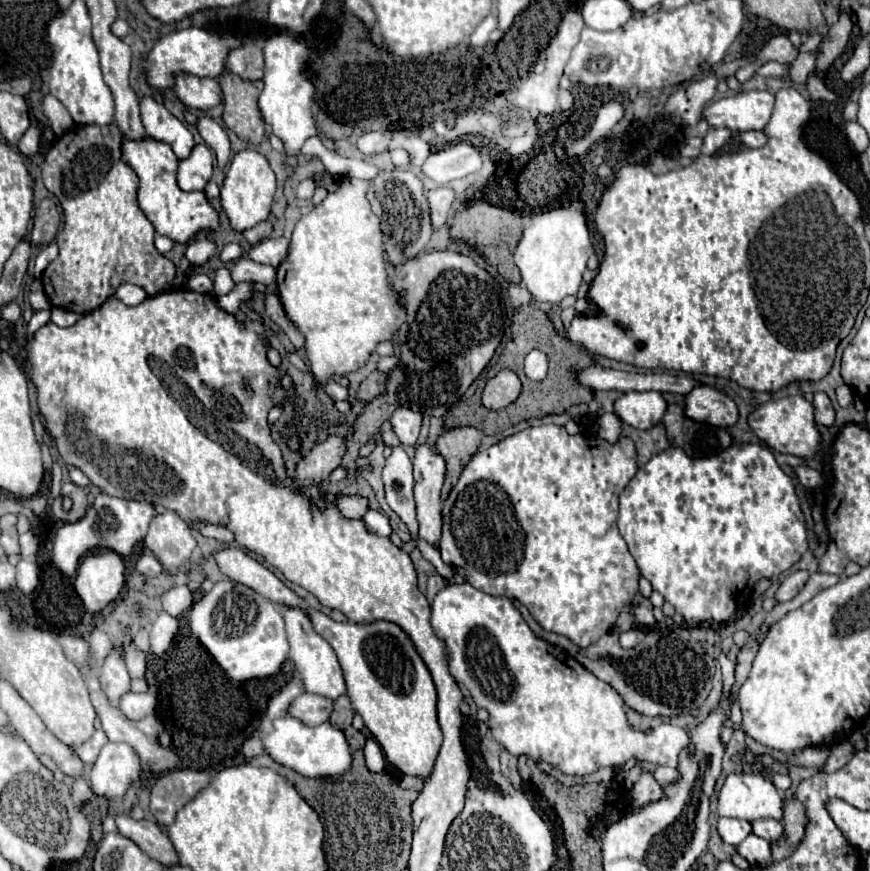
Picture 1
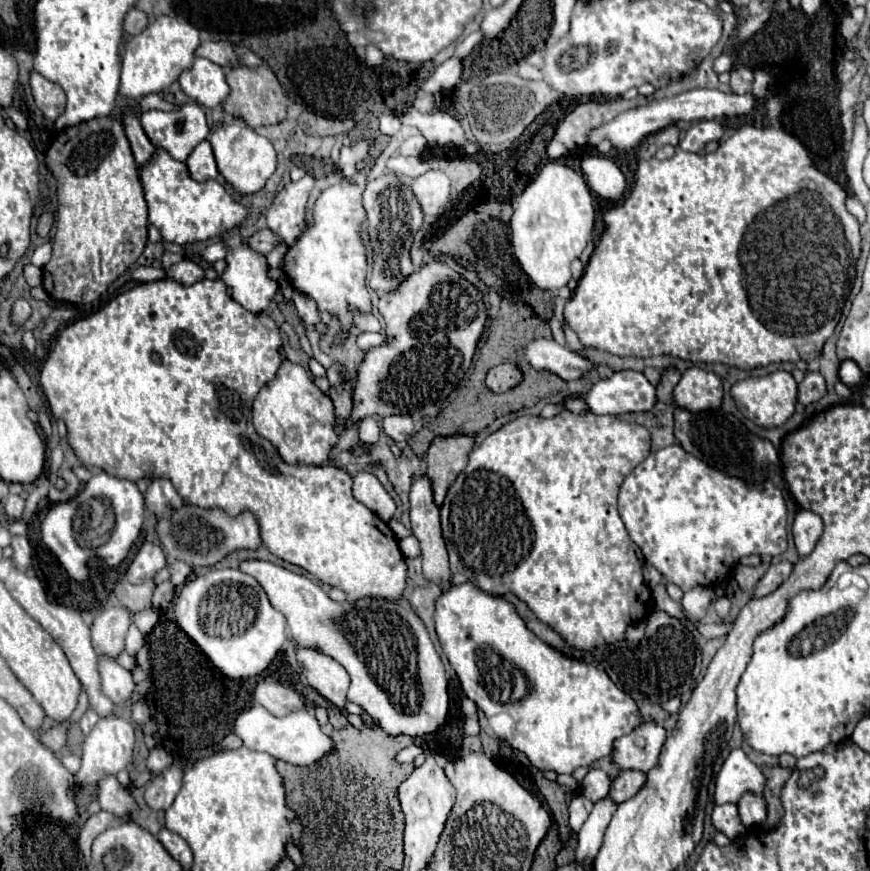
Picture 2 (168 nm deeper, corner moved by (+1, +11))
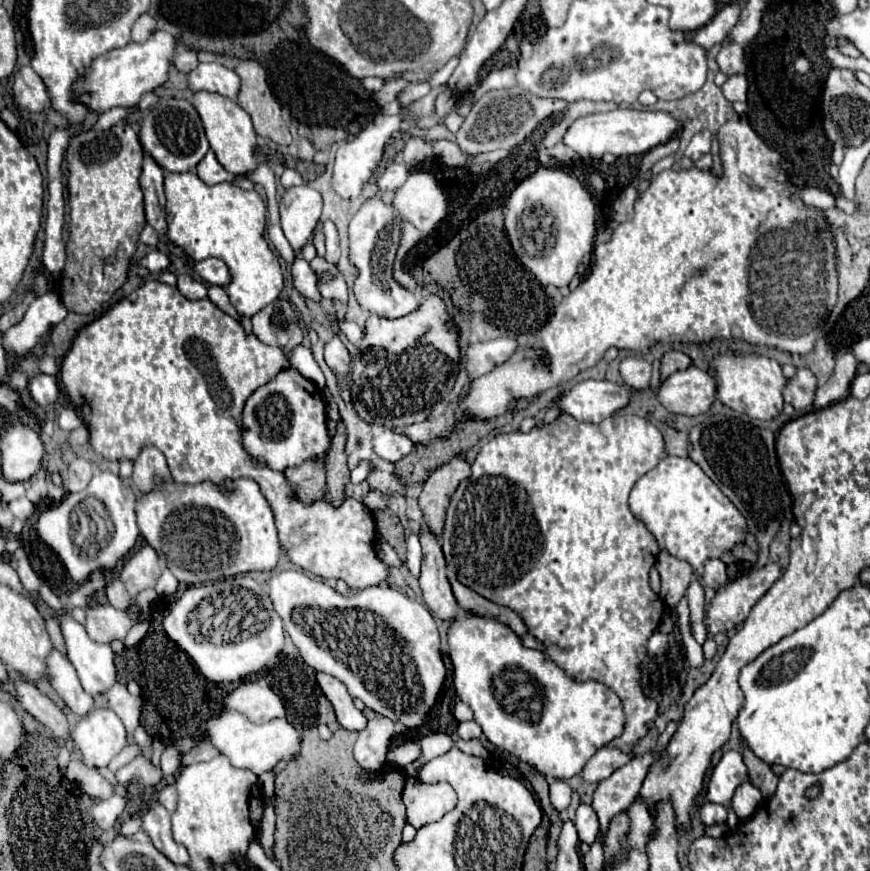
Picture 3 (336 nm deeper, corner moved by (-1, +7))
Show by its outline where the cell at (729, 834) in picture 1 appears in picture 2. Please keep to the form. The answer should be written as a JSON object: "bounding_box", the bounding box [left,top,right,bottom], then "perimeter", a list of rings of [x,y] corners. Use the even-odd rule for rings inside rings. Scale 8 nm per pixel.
{"bounding_box":[713,803,745,841],"perimeter":[[[725,803],[725,805],[717,805],[713,809],[713,825],[717,831],[725,833],[731,841],[735,841],[737,837],[741,837],[745,833],[745,825],[741,823],[739,819],[739,811],[737,811],[737,805],[731,805],[731,803]]]}

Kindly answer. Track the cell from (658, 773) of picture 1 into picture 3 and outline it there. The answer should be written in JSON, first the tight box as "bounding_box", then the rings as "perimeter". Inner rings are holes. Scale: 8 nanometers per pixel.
{"bounding_box":[581,747,631,783],"perimeter":[[[603,747],[599,749],[581,769],[581,777],[587,783],[599,783],[601,779],[609,777],[615,769],[619,769],[621,765],[625,765],[629,761],[631,755],[621,753],[619,749],[613,747]]]}

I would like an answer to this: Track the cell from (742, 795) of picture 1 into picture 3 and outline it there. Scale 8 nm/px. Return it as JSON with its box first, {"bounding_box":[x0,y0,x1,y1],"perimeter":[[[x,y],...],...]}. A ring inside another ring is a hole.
{"bounding_box":[705,751,749,805],"perimeter":[[[725,751],[721,761],[715,765],[715,769],[709,777],[705,799],[711,803],[729,805],[731,797],[733,797],[737,785],[741,785],[741,781],[749,781],[741,753]]]}

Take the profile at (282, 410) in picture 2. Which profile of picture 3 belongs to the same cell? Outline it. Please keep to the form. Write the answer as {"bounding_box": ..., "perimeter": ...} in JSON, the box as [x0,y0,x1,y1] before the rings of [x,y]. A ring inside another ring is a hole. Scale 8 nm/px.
{"bounding_box":[241,367,331,471],"perimeter":[[[291,367],[279,371],[245,401],[241,441],[253,459],[273,471],[297,467],[309,457],[323,457],[331,441],[327,433],[327,411],[321,389]]]}

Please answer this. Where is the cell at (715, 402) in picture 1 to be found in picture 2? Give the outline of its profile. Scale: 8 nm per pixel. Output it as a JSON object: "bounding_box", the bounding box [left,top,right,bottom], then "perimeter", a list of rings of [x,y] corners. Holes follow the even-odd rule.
{"bounding_box":[673,367,723,413],"perimeter":[[[691,367],[681,375],[681,381],[673,389],[673,399],[691,413],[719,409],[723,403],[721,379],[711,371]]]}

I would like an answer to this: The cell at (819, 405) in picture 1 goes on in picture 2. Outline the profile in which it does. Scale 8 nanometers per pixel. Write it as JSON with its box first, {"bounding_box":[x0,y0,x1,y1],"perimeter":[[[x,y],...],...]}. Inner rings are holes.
{"bounding_box":[799,373,825,405],"perimeter":[[[805,373],[803,383],[799,383],[799,403],[801,405],[811,405],[815,401],[819,401],[825,395],[825,379],[821,373]]]}

